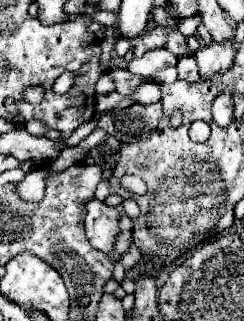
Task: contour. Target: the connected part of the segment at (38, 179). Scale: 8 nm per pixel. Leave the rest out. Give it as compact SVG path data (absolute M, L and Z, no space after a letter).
M42 170L26 172L24 180L16 184L16 194L20 194L20 198L24 198L26 202L40 202L44 198L44 172Z

